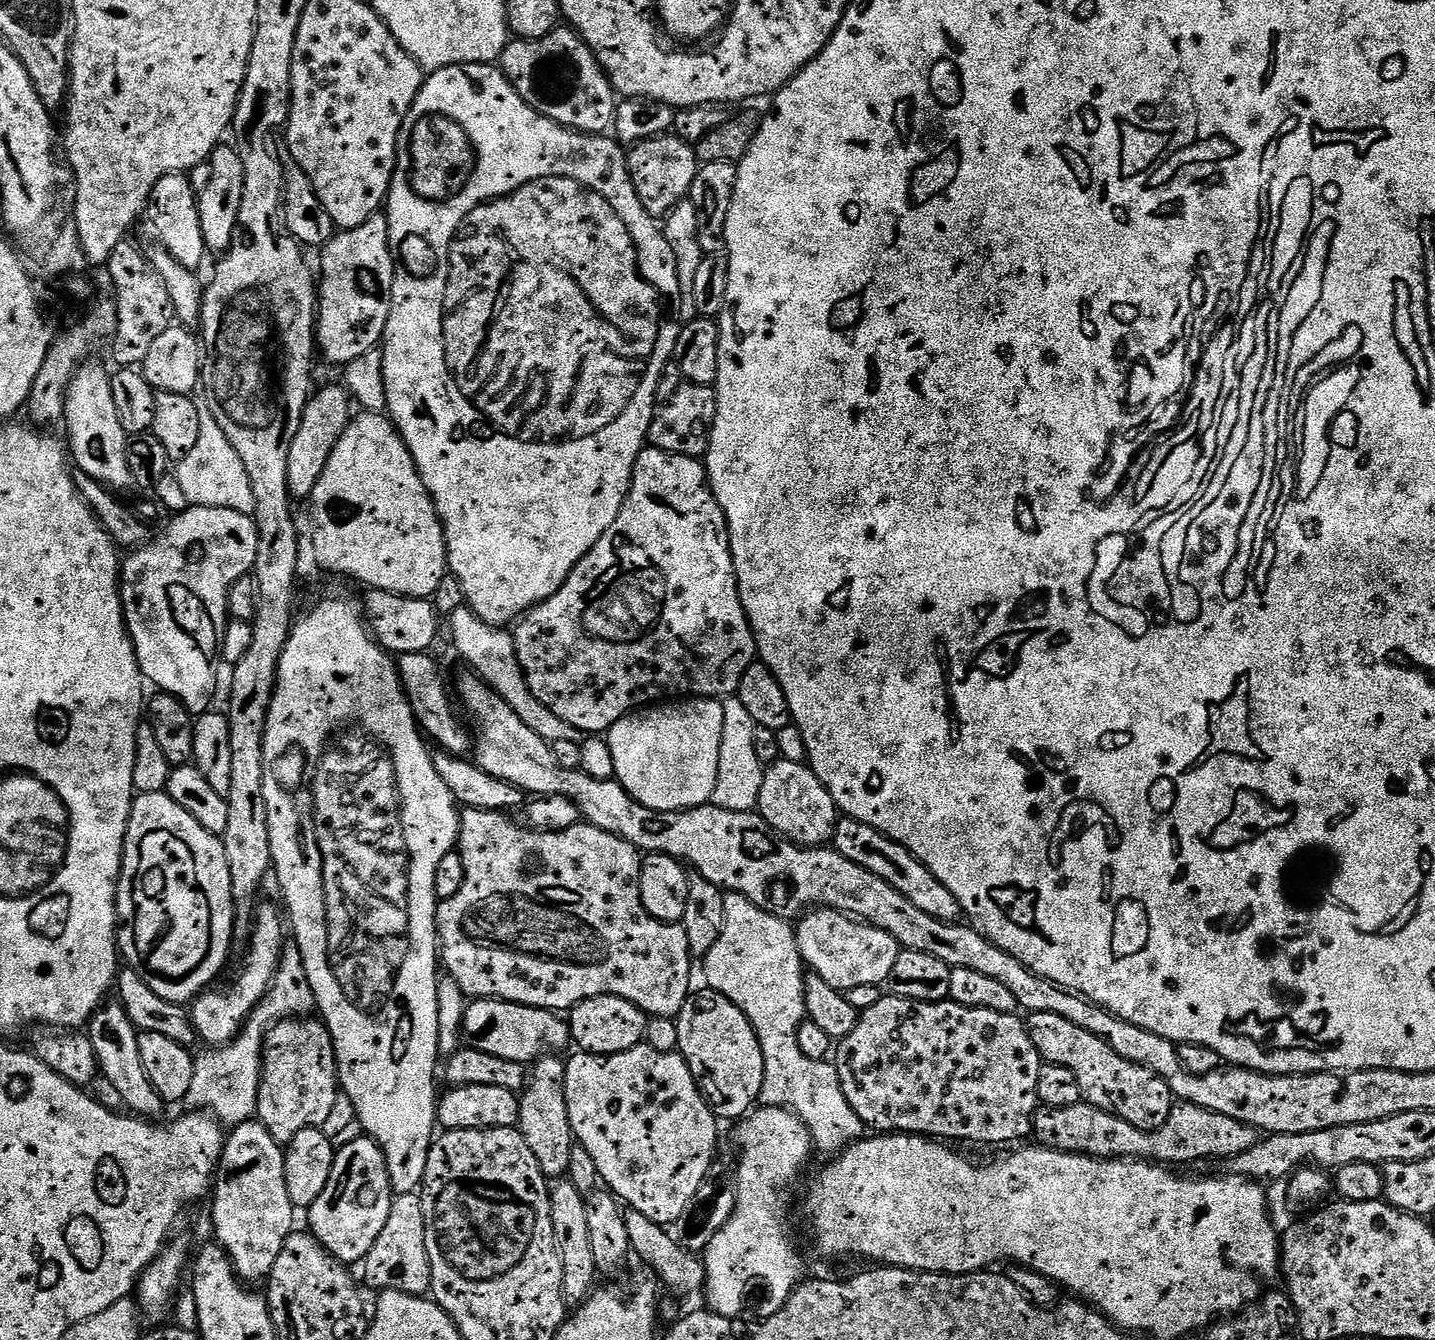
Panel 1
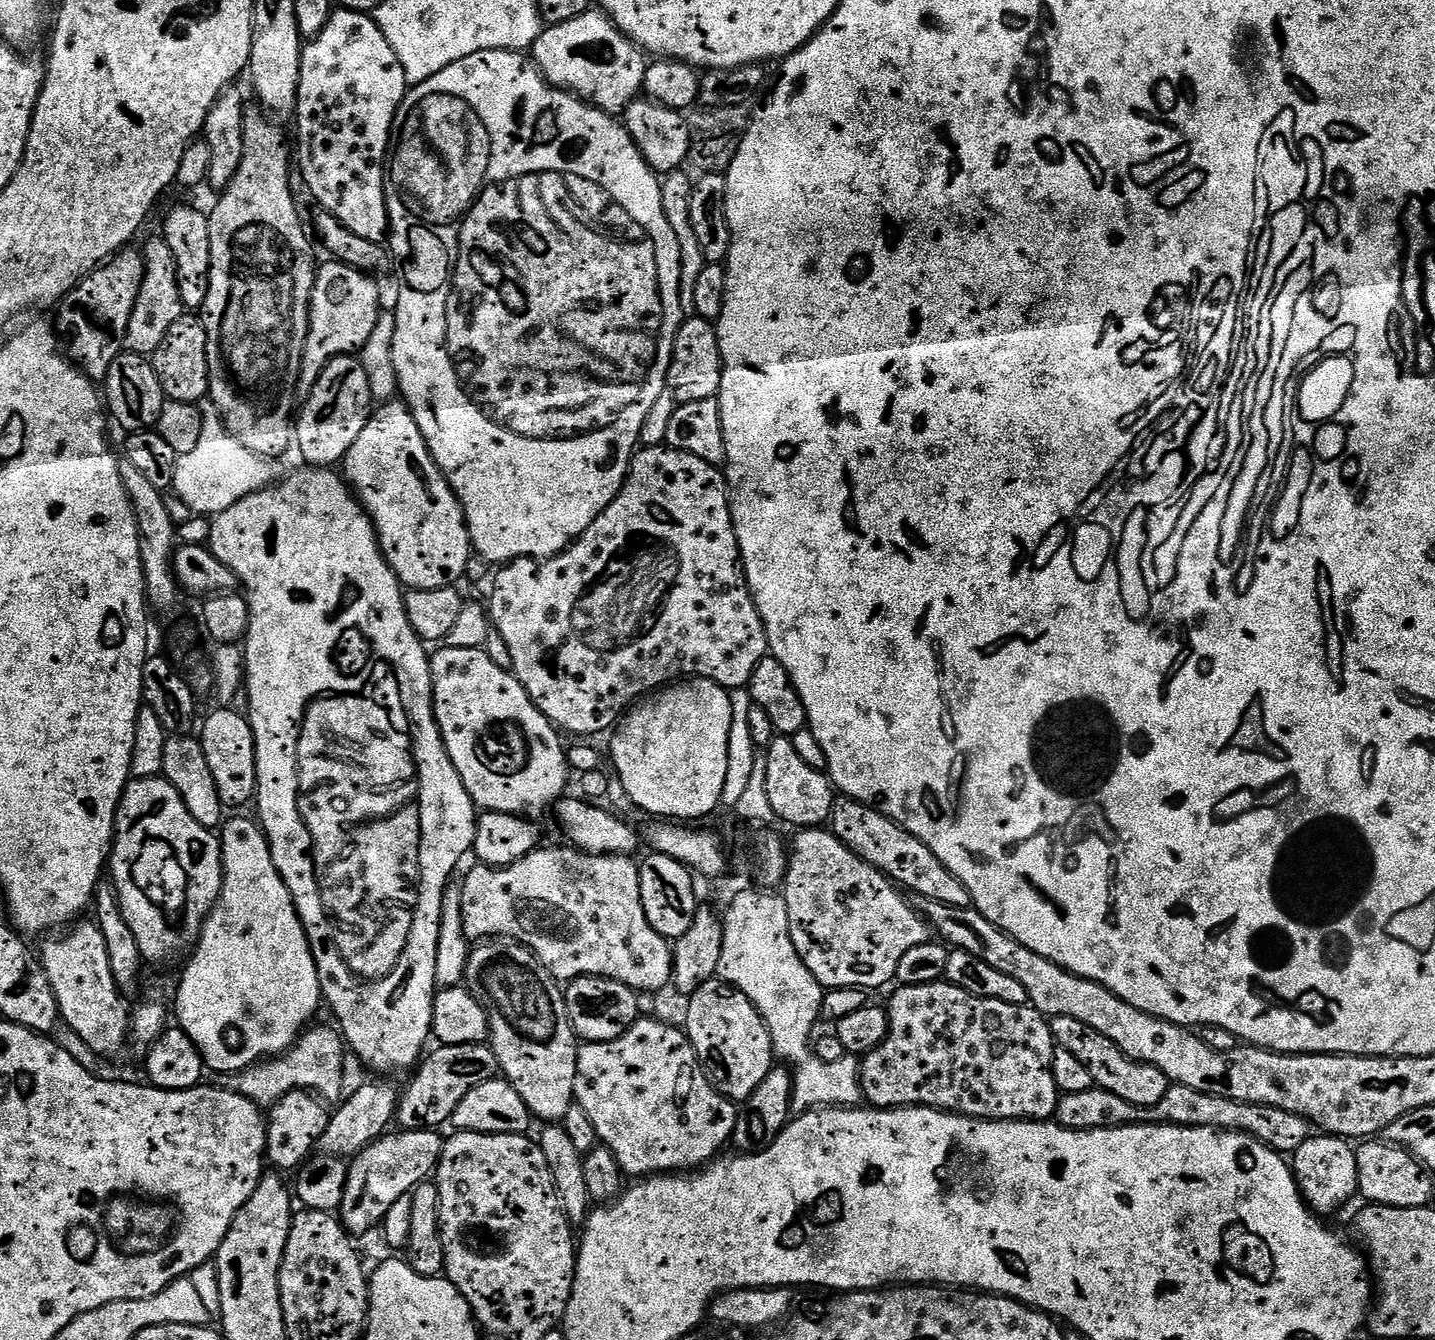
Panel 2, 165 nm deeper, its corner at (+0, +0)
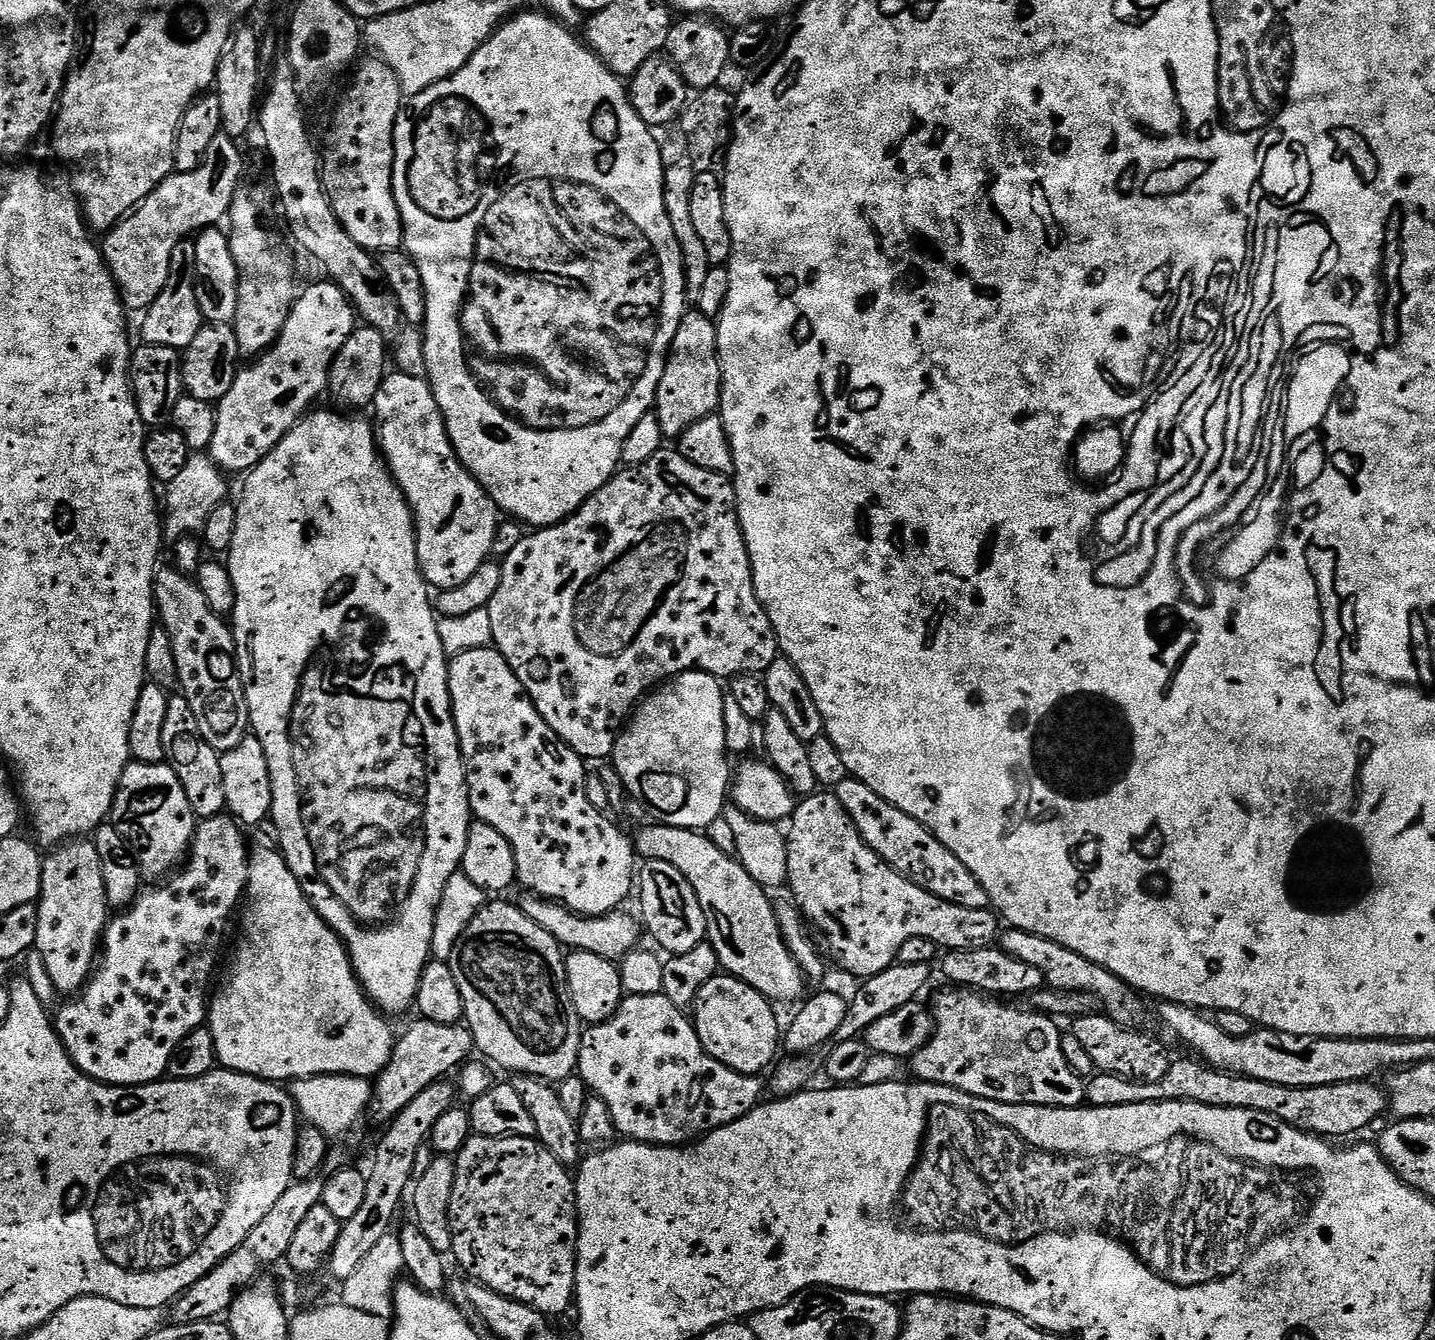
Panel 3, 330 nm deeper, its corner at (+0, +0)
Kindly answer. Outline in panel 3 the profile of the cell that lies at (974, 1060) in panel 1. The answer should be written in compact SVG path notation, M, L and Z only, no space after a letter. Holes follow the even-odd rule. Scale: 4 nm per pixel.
M959 986L945 987L945 992L940 992L933 998L930 1003L930 1011L932 1014L932 1023L934 1025L932 1036L926 1042L926 1046L922 1046L922 1050L918 1050L910 1057L912 1064L912 1072L917 1081L925 1084L941 1084L942 1086L950 1086L954 1090L962 1090L966 1094L970 1094L974 1098L986 1098L994 1102L1002 1102L1003 1104L1037 1104L1038 1106L1046 1106L1047 1108L1078 1108L1085 1103L1086 1100L1086 1080L1085 1077L1074 1074L1074 1070L1070 1070L1070 1065L1066 1063L1066 1057L1062 1055L1062 1028L1059 1028L1057 1021L1047 1014L1041 1014L1035 1010L1029 1010L1027 1007L1015 1008L1015 1003L1005 1002L1000 998L993 998L988 994L973 992L967 988Z

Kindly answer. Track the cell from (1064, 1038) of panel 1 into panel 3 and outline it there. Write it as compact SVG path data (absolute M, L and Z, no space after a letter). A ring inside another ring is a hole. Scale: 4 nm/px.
M1103 1014L1078 1016L1071 1021L1070 1030L1074 1038L1090 1053L1097 1072L1109 1072L1127 1080L1138 1082L1158 1082L1158 1078L1170 1070L1174 1056L1156 1036L1147 1036L1144 1030L1123 1028Z

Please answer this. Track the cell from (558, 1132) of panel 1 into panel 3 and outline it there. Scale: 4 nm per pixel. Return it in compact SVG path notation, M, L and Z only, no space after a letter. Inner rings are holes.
M504 898L493 900L496 900L493 904L492 901L485 903L484 908L478 910L447 961L452 967L454 982L458 982L458 990L462 990L463 1023L472 1034L475 1051L481 1052L485 1056L481 1057L497 1069L559 1082L576 1072L582 1035L582 1021L574 1010L566 982L565 949L549 932L542 930L538 922L531 920L519 903L507 904Z

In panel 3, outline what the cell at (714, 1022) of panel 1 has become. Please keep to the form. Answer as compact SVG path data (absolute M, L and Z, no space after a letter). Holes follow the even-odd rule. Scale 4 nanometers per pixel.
M717 974L702 986L694 1005L694 1027L706 1054L747 1076L763 1073L763 1068L771 1069L777 1059L776 1047L779 1049L782 1044L782 1024L776 1021L772 1008L773 1001L754 990L754 986L736 976Z

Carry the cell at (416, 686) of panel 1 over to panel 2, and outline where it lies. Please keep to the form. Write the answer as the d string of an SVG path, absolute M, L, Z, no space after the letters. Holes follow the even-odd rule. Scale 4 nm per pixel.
M440 647L444 648L436 653L433 651L430 656L432 703L436 709L436 725L440 727L450 762L454 762L458 778L462 778L462 786L466 786L477 809L540 818L547 808L549 811L569 791L570 769L566 744L560 741L561 733L540 712L515 675L505 665L504 669L498 661L491 660L484 648Z

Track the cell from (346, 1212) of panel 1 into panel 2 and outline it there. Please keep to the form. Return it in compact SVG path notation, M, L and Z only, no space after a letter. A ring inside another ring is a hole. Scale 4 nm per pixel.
M423 1128L417 1132L407 1130L394 1132L381 1136L372 1144L367 1144L358 1155L351 1157L346 1178L346 1190L342 1194L342 1202L338 1209L339 1219L349 1233L368 1232L375 1224L377 1227L383 1221L386 1210L390 1210L390 1206L394 1206L394 1202L398 1202L398 1198L409 1195L413 1188L425 1183L436 1171L444 1149L444 1140L442 1136L439 1136L441 1134L439 1131Z

